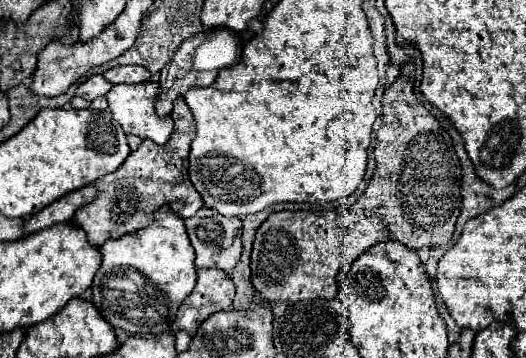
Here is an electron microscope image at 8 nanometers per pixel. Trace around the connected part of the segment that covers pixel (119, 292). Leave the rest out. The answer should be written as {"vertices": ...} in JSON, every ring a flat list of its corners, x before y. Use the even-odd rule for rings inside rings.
{"vertices":[[162,207,150,227,116,241,110,239,100,253,102,265,92,281,92,303,102,317,112,327,146,339,168,331,180,303,196,285,196,255,190,247,184,221,170,213,168,207]]}

